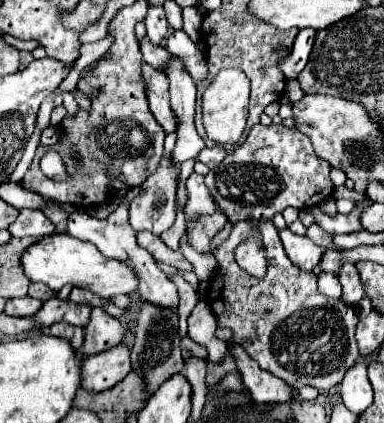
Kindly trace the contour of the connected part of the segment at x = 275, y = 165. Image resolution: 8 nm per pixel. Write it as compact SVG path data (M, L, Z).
M253 125L245 143L229 153L217 167L205 175L207 187L231 221L253 219L253 225L265 219L273 219L277 211L285 207L309 209L333 195L335 185L329 179L331 165L317 157L311 139L299 129L285 125Z

